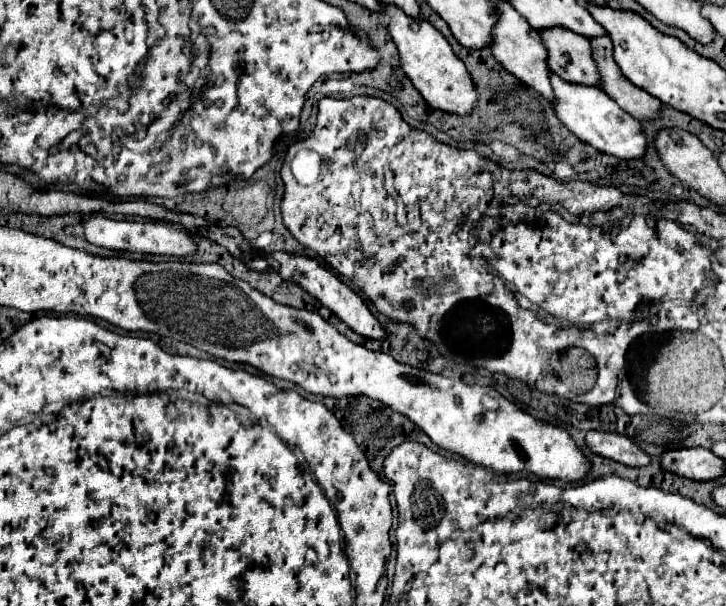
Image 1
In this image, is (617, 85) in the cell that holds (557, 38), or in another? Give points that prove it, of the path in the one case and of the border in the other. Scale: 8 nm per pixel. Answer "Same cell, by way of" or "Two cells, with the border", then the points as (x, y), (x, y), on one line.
Two cells, with the border (588, 38), (588, 44), (590, 44), (591, 46), (592, 60), (595, 62), (597, 71), (600, 75), (600, 86)

